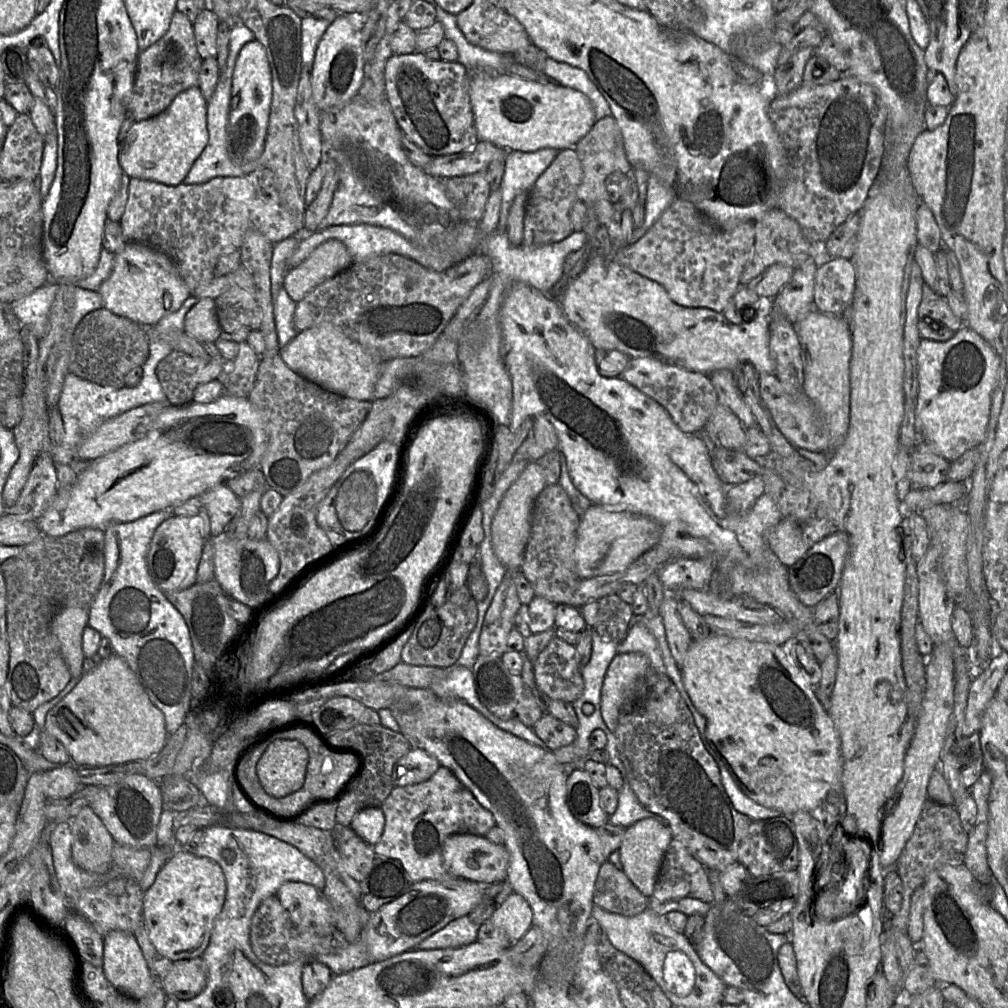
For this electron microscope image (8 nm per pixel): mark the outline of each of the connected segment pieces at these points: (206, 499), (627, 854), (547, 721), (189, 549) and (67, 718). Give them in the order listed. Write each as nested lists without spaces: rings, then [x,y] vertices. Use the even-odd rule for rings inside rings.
[[[225,483],[219,484],[197,497],[208,510],[211,537],[224,533],[240,510],[240,499]]]
[[[644,818],[626,827],[619,847],[621,869],[647,898],[653,894],[663,857],[672,839],[672,833],[667,824],[654,818]]]
[[[549,712],[542,714],[533,729],[550,751],[571,745],[576,739],[575,728],[553,717]]]
[[[172,515],[156,528],[147,553],[147,566],[161,592],[181,591],[196,583],[196,572],[206,541],[198,527],[198,519]]]
[[[115,653],[81,675],[77,685],[50,709],[43,730],[63,744],[77,767],[105,767],[149,759],[161,751],[168,736],[163,713],[151,702],[126,662]]]

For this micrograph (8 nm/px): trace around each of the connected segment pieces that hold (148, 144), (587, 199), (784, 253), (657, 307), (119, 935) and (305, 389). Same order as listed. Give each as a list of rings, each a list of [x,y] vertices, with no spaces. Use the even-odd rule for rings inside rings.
[[[199,86],[179,93],[160,114],[142,121],[134,121],[126,131],[119,147],[119,163],[129,178],[150,180],[165,185],[184,182],[194,162],[208,141],[208,102]]]
[[[611,115],[596,121],[590,131],[574,146],[574,149],[582,165],[583,174],[576,199],[570,210],[573,231],[583,230],[589,207],[595,207],[599,223],[608,226],[614,213],[614,204],[610,201],[605,188],[606,178],[614,172],[632,172],[632,167],[625,153],[621,130],[615,118]]]
[[[779,208],[769,210],[755,221],[753,253],[740,276],[741,285],[747,286],[769,266],[781,263],[796,269],[811,257],[811,243],[805,238],[798,222]]]
[[[593,254],[582,272],[567,284],[559,297],[554,298],[559,300],[567,319],[587,336],[595,349],[618,350],[630,358],[648,358],[707,376],[717,370],[732,371],[740,363],[750,363],[759,375],[775,372],[775,361],[769,345],[772,299],[759,300],[758,310],[752,320],[733,324],[723,313],[674,303],[662,285],[618,264],[609,254]]]
[[[111,930],[104,935],[103,970],[116,989],[134,999],[147,996],[154,985],[153,972],[128,931]]]
[[[280,353],[272,357],[260,357],[258,372],[248,399],[261,415],[267,431],[267,446],[259,468],[266,479],[267,488],[282,496],[295,492],[314,472],[332,464],[363,424],[373,405],[371,401],[341,396],[307,380],[288,367]]]

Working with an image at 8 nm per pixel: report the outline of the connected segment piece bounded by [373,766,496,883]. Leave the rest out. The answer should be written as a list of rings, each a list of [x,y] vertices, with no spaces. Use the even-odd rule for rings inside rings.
[[[444,766],[425,782],[395,786],[381,809],[385,826],[381,838],[373,845],[374,853],[377,857],[399,861],[412,883],[441,880],[449,875],[442,860],[442,846],[448,836],[472,834],[485,837],[496,826],[493,814]]]

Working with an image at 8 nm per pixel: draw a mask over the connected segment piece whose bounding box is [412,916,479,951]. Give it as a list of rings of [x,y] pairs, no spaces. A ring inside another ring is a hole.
[[[468,916],[451,921],[443,929],[420,942],[412,950],[434,950],[458,948],[477,941],[479,925],[473,923]]]

